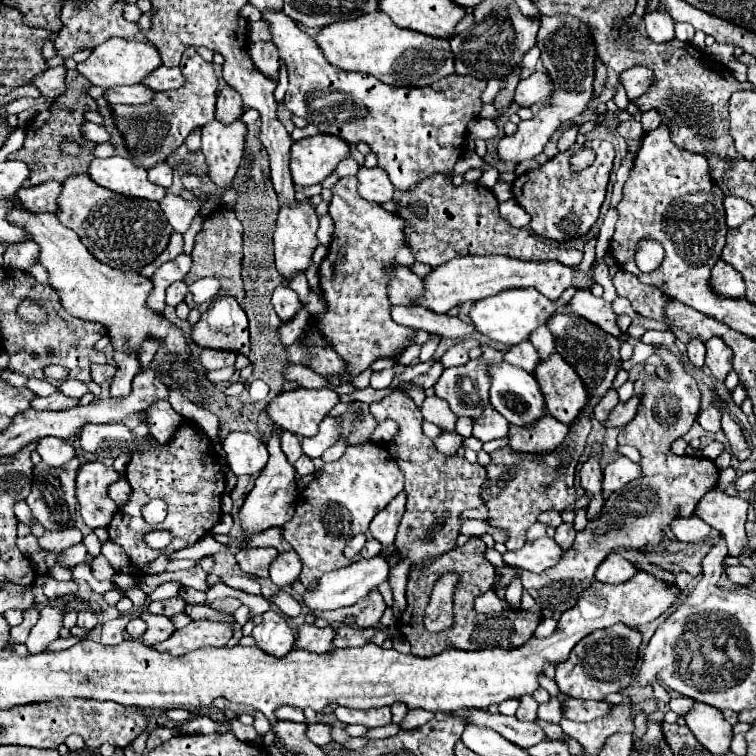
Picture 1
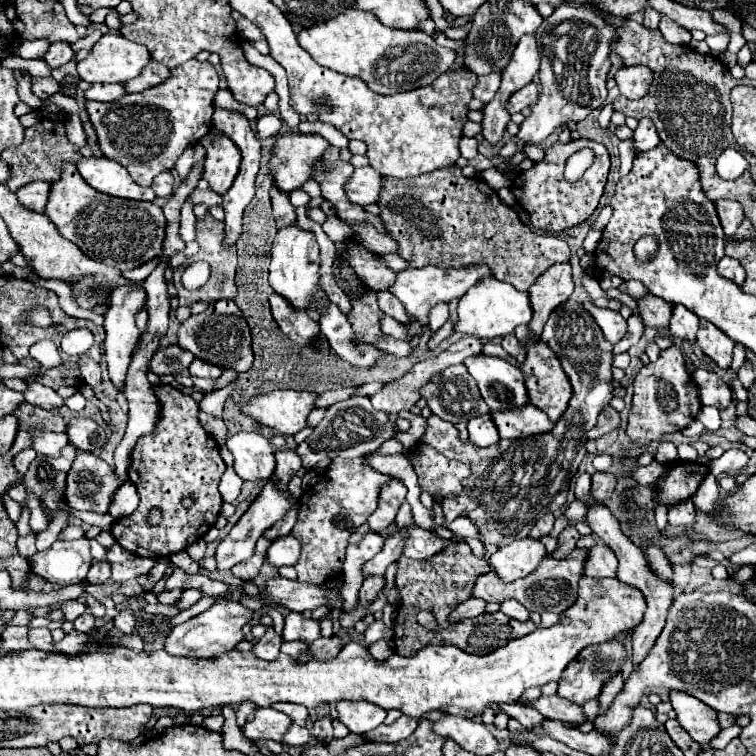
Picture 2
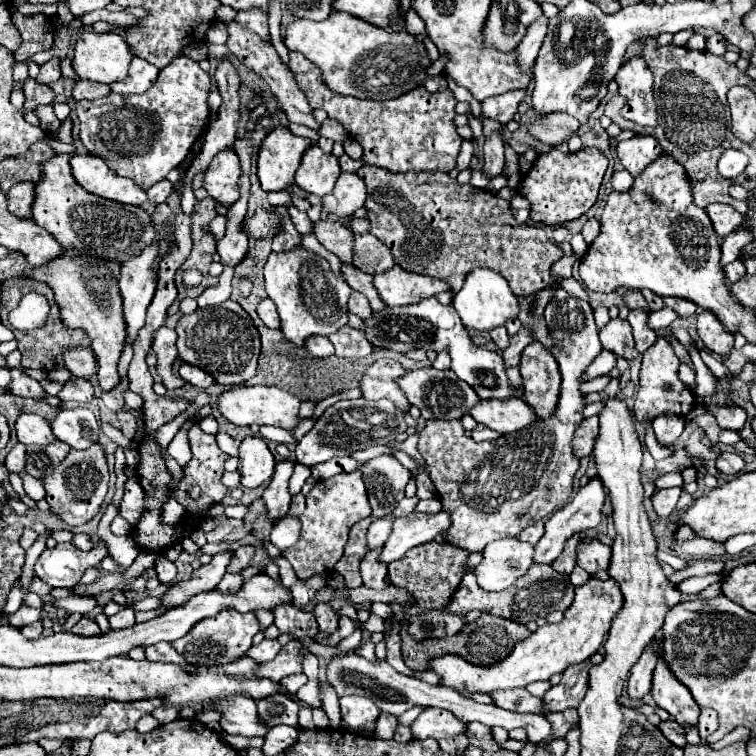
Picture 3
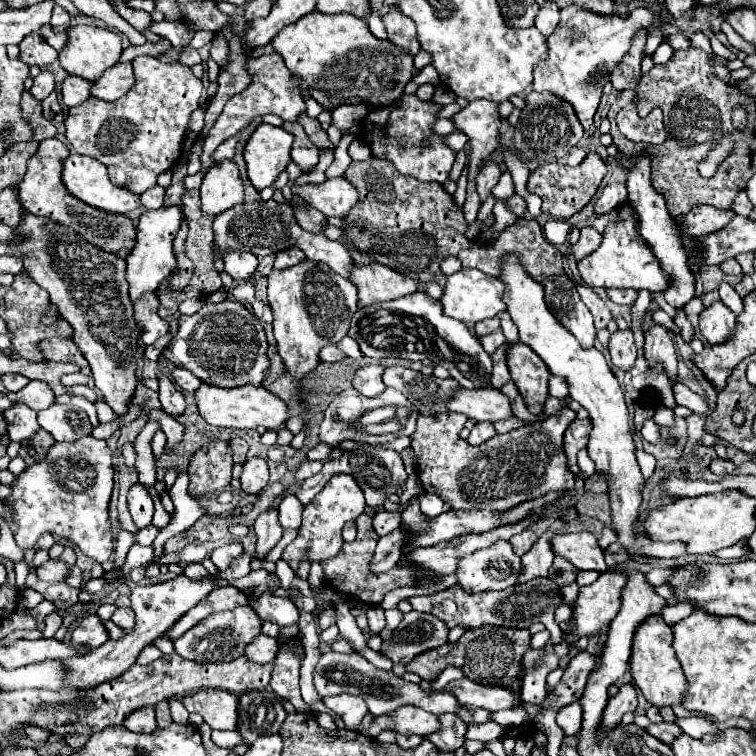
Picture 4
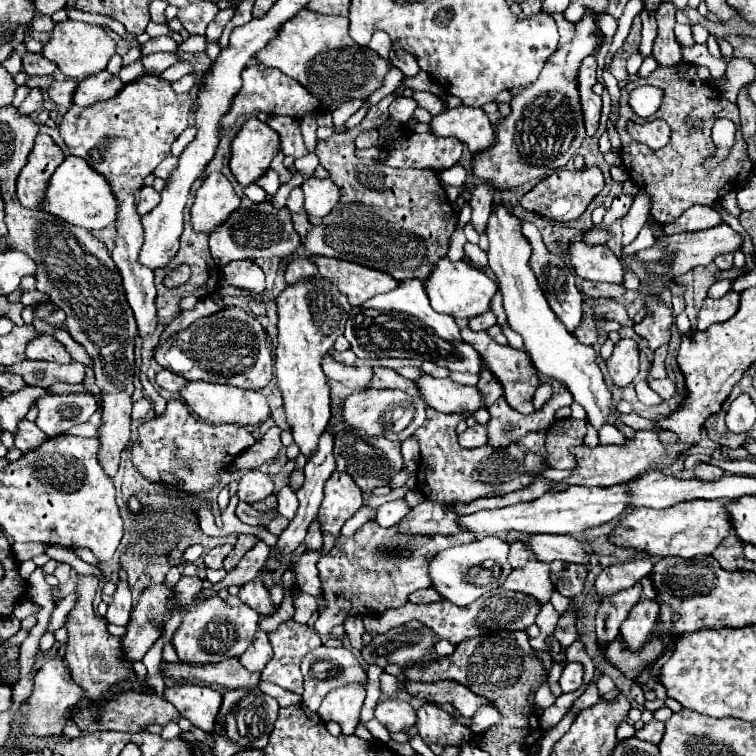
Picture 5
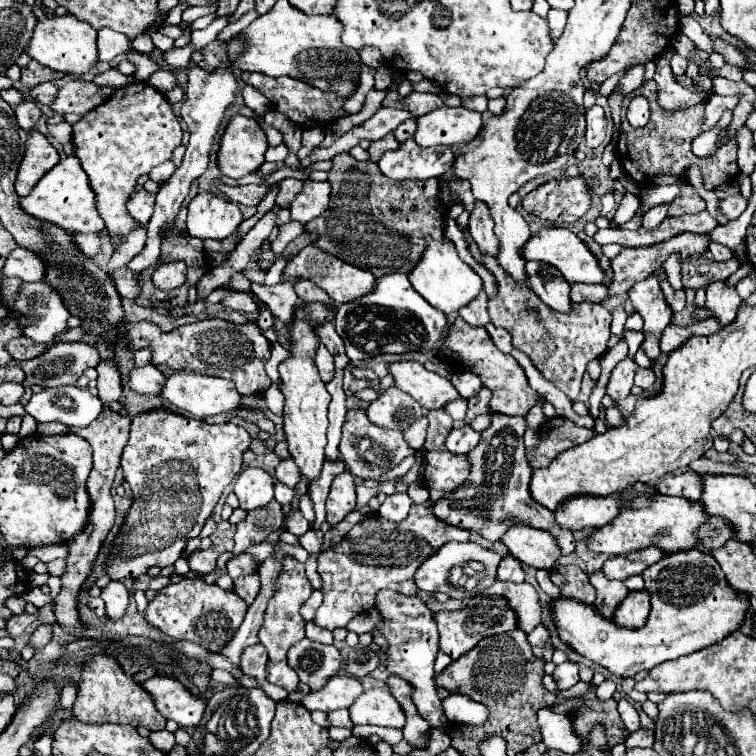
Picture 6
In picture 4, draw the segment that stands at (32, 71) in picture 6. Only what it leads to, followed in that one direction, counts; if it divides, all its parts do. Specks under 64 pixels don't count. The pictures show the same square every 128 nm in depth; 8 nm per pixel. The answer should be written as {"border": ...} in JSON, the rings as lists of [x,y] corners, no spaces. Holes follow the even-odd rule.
{"border":[[[34,32],[20,42],[20,60],[28,66],[44,68],[56,60],[56,50],[42,42],[40,34]]]}

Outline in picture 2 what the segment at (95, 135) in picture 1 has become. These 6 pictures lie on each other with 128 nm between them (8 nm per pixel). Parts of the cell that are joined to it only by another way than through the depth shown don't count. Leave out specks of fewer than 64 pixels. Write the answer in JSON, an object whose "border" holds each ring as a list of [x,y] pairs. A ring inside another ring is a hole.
{"border":[[[70,115],[66,121],[66,134],[74,146],[86,146],[86,134],[83,130],[82,122],[78,115]]]}

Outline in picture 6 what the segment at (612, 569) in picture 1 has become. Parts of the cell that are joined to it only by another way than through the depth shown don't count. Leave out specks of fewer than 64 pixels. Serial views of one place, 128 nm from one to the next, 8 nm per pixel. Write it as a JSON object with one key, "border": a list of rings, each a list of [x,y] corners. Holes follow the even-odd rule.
{"border":[[[512,526],[500,540],[516,560],[532,568],[550,570],[560,558],[560,552],[556,552],[556,540],[552,540],[548,532],[528,526]]]}

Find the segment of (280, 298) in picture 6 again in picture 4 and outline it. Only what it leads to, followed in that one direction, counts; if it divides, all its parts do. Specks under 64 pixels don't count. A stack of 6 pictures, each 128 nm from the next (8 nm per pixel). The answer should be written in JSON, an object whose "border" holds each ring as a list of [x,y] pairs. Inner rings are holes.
{"border":[[[228,252],[224,256],[224,270],[234,278],[234,280],[250,280],[258,268],[258,258],[252,256],[250,252]]]}

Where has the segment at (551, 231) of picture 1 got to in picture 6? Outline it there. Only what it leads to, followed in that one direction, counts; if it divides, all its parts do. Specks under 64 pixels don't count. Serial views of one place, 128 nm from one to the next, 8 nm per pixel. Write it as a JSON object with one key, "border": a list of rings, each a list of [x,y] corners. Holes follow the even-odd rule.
{"border":[[[582,176],[550,180],[522,200],[522,208],[548,222],[576,222],[590,208],[590,190]]]}

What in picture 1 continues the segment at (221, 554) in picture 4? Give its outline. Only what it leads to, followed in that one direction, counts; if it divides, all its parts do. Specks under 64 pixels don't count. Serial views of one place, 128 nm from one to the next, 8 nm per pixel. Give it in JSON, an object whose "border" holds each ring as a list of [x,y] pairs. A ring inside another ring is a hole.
{"border":[[[244,548],[236,552],[236,562],[242,572],[268,578],[268,562],[272,562],[272,556],[276,556],[276,548]]]}

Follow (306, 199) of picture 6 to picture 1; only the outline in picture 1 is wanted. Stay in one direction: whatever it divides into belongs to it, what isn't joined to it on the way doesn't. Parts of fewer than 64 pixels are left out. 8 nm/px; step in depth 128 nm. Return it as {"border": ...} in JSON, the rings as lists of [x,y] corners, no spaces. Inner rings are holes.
{"border":[[[374,166],[374,168],[360,168],[358,172],[358,194],[374,204],[382,204],[388,202],[394,194],[394,186],[388,180],[388,174]]]}

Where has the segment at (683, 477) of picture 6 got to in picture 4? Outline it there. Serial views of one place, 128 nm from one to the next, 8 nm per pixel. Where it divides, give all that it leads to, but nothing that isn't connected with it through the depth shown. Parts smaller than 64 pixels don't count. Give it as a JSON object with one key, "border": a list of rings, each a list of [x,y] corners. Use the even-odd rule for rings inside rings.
{"border":[[[716,458],[716,460],[712,460],[712,462],[710,462],[708,470],[710,470],[712,474],[726,476],[726,474],[734,474],[736,466],[734,466],[734,462],[730,462],[730,460],[720,460],[720,458]]]}

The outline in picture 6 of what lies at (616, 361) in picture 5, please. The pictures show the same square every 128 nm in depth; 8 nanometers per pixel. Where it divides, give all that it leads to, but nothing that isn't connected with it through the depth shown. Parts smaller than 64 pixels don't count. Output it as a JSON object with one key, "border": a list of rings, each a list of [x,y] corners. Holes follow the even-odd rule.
{"border":[[[624,358],[624,360],[618,362],[618,366],[614,368],[614,372],[612,372],[612,376],[610,376],[610,382],[608,382],[608,386],[606,386],[606,394],[608,394],[614,402],[618,402],[618,400],[622,400],[622,398],[626,398],[626,396],[630,394],[630,390],[632,390],[632,386],[634,386],[632,376],[634,376],[636,368],[638,368],[638,364],[636,364],[634,360],[630,360],[630,358]]]}

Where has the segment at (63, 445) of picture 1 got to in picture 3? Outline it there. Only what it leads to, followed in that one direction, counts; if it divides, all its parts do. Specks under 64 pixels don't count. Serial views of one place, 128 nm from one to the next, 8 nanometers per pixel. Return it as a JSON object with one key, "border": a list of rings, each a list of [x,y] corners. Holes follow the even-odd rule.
{"border":[[[20,414],[16,420],[16,434],[18,434],[18,442],[22,444],[50,444],[52,440],[56,440],[52,436],[52,430],[48,428],[48,422],[38,416],[38,414]]]}

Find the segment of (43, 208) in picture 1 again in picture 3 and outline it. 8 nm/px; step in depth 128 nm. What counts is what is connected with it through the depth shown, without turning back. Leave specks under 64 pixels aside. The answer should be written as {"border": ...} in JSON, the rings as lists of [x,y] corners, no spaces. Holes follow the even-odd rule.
{"border":[[[20,182],[12,186],[6,192],[8,198],[8,212],[16,218],[32,218],[32,196],[34,196],[34,184],[32,182]]]}

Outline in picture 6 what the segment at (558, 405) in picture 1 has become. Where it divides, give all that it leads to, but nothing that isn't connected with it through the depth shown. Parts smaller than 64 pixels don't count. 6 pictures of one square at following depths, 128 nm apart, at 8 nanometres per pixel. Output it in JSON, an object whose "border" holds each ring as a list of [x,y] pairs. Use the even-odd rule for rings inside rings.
{"border":[[[458,316],[454,320],[454,324],[448,328],[444,346],[452,352],[454,364],[458,368],[474,372],[482,380],[482,384],[492,392],[492,400],[488,404],[490,412],[500,412],[500,414],[508,414],[508,416],[526,416],[528,410],[538,402],[540,394],[530,388],[520,364],[510,354],[500,352],[484,328],[480,328],[480,326],[474,328]]]}

